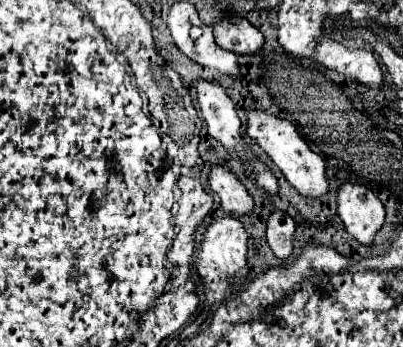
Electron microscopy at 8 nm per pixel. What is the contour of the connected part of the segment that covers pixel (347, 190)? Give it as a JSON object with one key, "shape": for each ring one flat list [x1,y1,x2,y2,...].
{"shape":[[345,182,337,192,337,214,345,230,361,244,371,244,375,232,383,226,385,208,381,200,361,184]]}

